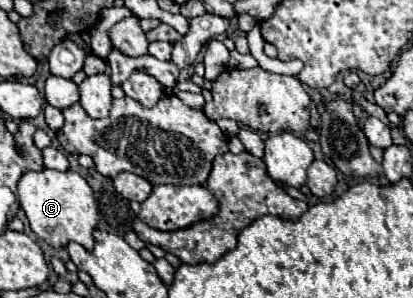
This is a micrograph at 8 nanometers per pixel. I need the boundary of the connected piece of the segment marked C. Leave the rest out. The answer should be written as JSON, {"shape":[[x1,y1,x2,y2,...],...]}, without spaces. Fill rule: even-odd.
{"shape":[[26,171,18,181,18,201,30,219,32,231,52,247,66,247,68,241,76,241,88,251,94,245,92,231,98,223,98,205,94,201,92,187,86,179,74,171]]}

